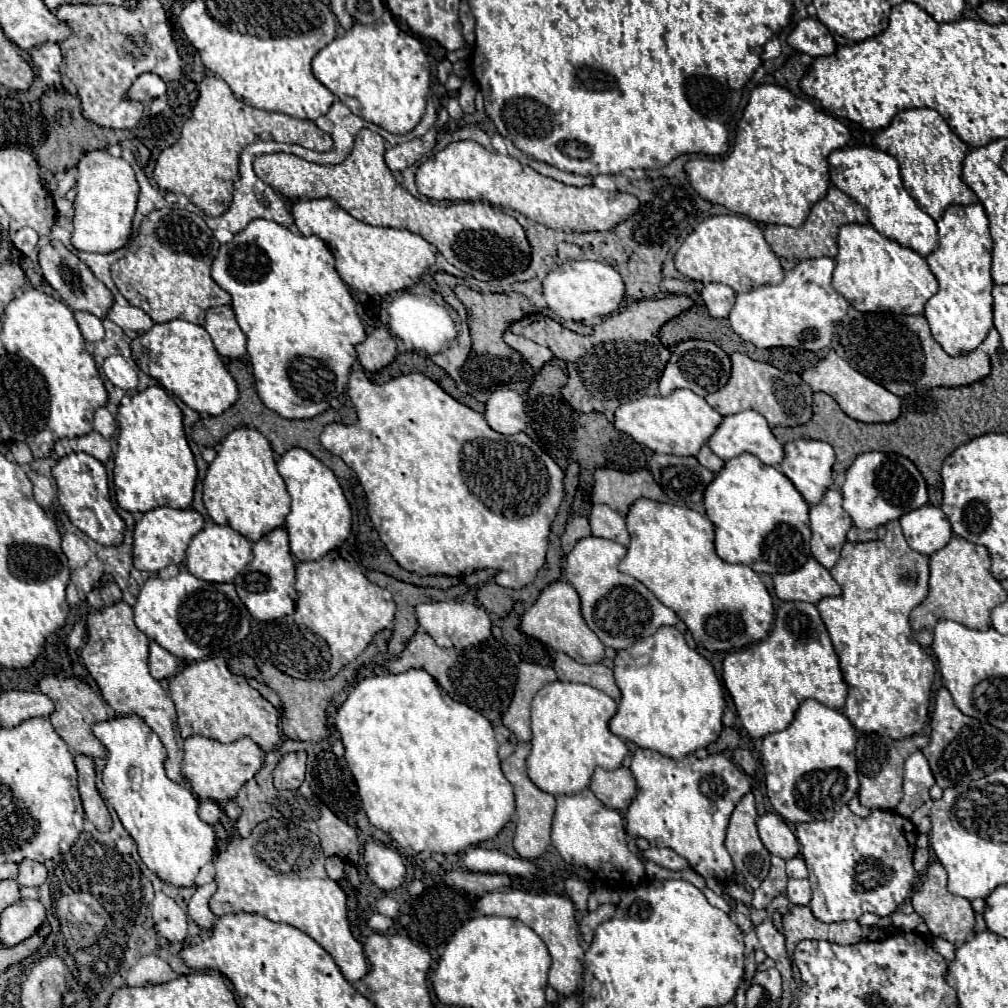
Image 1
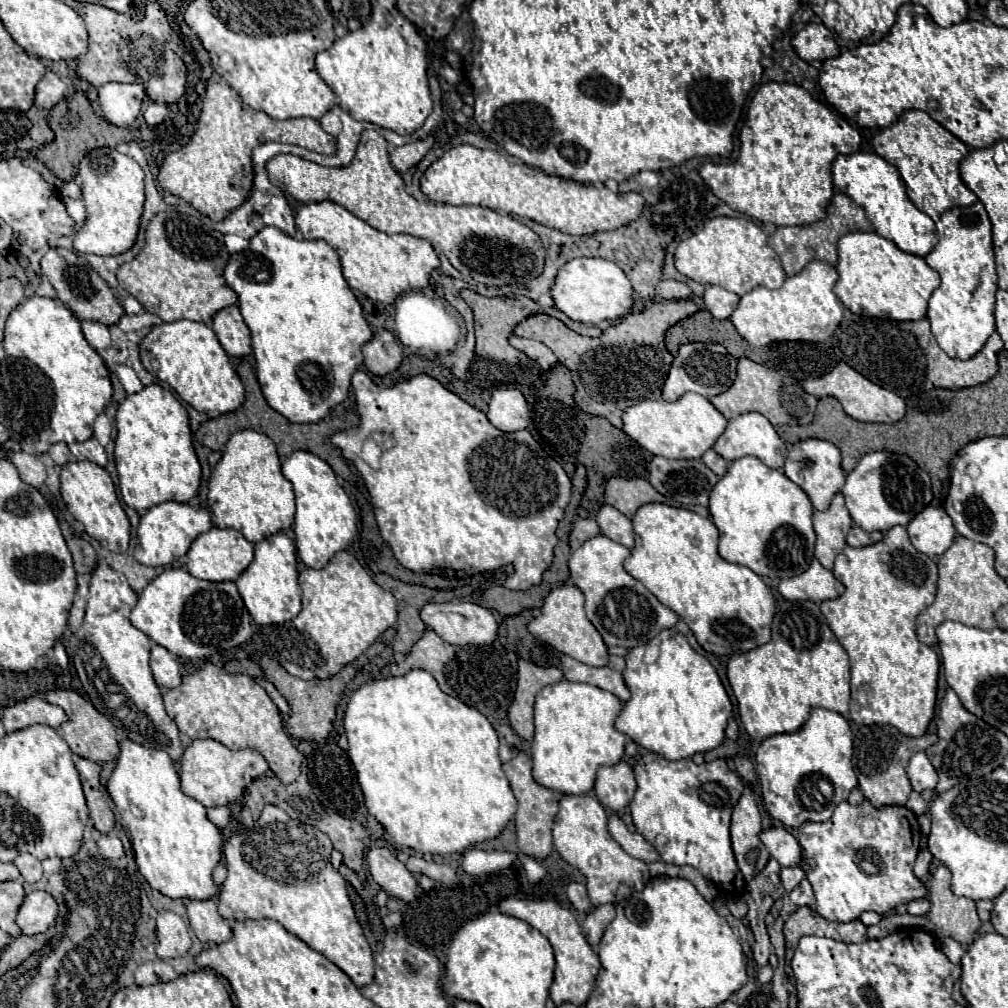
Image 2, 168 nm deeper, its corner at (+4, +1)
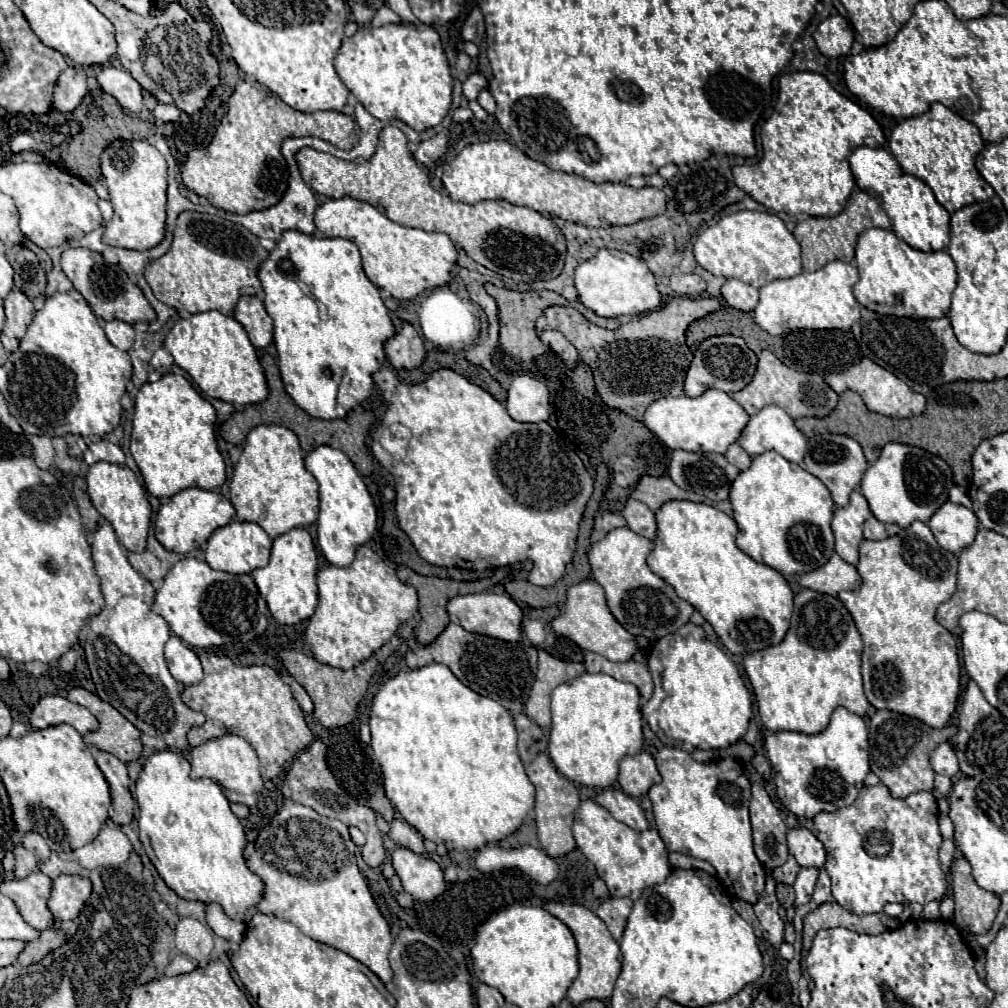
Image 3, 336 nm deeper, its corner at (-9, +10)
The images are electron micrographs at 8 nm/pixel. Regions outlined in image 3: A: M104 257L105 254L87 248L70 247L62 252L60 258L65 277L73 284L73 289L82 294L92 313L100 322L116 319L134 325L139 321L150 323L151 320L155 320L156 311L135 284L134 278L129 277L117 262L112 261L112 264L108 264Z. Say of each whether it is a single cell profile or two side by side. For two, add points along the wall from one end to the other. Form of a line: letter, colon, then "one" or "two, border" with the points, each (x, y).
A: one

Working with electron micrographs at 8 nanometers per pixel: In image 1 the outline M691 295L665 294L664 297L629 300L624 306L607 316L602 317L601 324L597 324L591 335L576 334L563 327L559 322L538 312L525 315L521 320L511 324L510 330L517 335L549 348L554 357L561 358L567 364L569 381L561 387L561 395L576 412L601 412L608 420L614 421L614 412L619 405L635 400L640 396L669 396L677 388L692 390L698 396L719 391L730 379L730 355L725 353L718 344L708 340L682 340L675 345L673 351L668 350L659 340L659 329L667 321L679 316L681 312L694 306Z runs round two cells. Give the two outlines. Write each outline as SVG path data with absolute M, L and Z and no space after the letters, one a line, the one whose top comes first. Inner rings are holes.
M674 294L629 300L620 310L602 317L603 321L593 328L591 335L576 334L538 312L517 320L510 330L546 346L554 357L564 360L569 381L561 387L561 395L576 412L601 412L614 421L614 412L619 405L640 396L658 395L659 380L671 357L670 350L659 340L659 329L674 316L694 306L693 300L691 295Z
M682 340L670 351L671 357L663 369L663 375L658 383L658 395L669 396L677 388L692 390L698 396L719 391L730 379L730 355L725 353L718 344L708 340Z

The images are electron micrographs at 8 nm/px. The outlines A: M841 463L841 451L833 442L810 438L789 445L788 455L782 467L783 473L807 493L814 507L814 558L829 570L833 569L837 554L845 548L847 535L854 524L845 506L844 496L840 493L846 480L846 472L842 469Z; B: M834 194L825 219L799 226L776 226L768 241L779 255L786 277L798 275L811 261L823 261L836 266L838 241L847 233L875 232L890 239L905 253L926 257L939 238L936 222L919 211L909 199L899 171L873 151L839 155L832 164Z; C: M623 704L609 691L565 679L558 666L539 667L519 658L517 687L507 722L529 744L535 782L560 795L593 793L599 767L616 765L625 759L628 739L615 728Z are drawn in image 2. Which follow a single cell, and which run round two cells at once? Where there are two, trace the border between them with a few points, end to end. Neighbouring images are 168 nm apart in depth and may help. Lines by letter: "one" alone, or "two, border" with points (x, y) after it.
A: two, border (839, 492), (832, 497), (825, 510), (814, 510)
B: two, border (835, 191), (838, 190), (850, 196), (864, 210), (874, 231)
C: two, border (564, 678), (547, 684), (535, 696), (533, 703), (533, 738), (528, 743)

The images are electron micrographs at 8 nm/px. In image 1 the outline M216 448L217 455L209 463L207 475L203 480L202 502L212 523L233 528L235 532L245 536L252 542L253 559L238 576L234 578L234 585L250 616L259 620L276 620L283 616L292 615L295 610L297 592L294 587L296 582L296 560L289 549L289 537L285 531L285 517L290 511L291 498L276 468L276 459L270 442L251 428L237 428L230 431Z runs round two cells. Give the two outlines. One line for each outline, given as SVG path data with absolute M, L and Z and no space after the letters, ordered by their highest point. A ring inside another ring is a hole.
M237 428L230 431L224 440L216 448L217 455L209 463L207 475L203 480L202 502L212 523L221 524L233 528L235 532L245 536L252 543L271 532L271 530L284 527L285 517L290 511L291 498L276 468L276 459L270 442L258 432L251 428Z
M279 527L265 534L257 542L252 543L253 559L238 576L234 578L234 585L245 607L250 613L250 616L259 620L276 620L283 616L292 615L295 610L295 601L297 600L297 592L294 587L296 582L296 560L292 557L289 549L289 537L284 527Z

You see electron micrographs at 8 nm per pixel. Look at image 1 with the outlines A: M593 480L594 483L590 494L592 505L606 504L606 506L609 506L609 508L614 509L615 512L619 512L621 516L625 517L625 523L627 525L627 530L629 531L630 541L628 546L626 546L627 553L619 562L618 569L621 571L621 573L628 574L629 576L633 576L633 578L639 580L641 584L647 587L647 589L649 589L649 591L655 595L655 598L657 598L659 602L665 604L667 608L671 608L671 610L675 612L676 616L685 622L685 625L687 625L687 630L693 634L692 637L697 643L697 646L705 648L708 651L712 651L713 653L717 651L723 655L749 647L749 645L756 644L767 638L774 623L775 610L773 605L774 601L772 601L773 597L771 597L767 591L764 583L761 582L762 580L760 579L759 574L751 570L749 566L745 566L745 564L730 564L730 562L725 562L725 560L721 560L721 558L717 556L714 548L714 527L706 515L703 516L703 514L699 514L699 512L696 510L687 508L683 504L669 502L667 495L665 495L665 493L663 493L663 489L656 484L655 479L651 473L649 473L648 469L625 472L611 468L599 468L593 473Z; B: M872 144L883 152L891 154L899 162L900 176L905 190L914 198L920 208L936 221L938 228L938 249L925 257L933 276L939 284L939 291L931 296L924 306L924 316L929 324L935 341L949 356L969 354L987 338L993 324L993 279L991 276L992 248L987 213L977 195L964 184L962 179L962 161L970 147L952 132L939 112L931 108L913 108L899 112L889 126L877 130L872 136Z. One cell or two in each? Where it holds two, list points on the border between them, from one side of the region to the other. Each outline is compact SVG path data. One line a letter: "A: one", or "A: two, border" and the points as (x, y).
A: two, border (668, 502), (639, 497), (628, 508), (625, 516)
B: two, border (977, 203), (951, 204), (944, 210), (937, 221)

